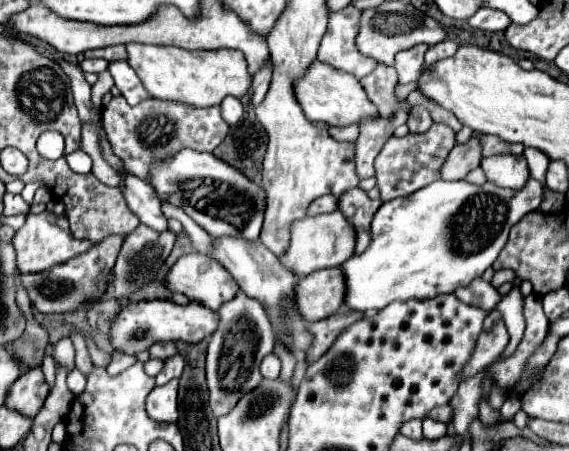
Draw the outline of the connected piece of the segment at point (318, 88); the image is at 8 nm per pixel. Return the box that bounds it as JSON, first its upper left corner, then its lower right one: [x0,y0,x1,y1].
[293,60,377,126]

